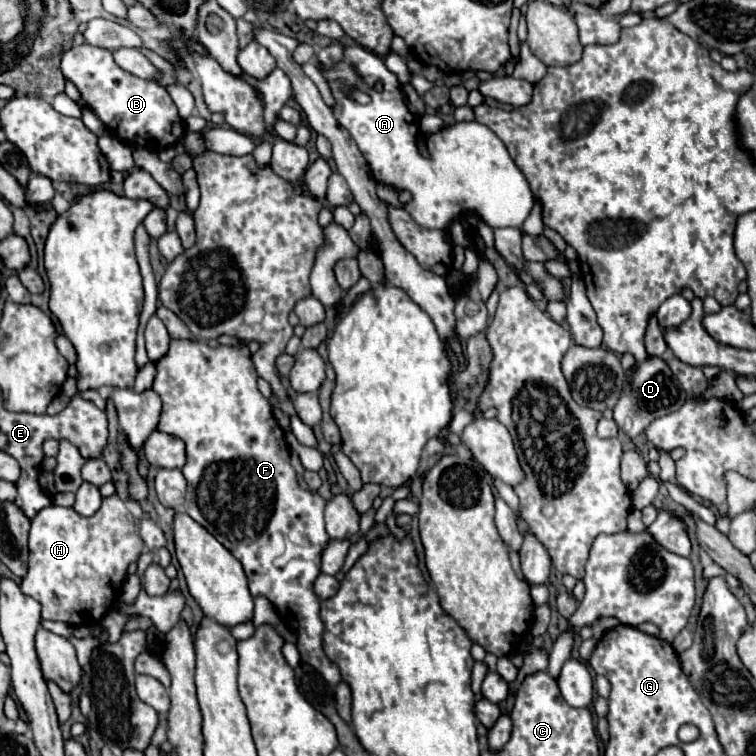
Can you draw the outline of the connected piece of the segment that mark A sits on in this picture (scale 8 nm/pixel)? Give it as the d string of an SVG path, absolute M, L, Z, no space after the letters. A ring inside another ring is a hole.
M360 45L346 47L358 59L344 57L330 71L322 71L332 89L336 105L332 107L338 123L352 135L362 151L372 177L378 183L398 191L408 191L412 199L404 203L410 217L426 229L446 229L462 211L474 211L492 227L518 227L526 221L534 207L534 195L526 177L510 159L504 143L476 121L454 123L430 135L430 157L424 159L416 143L416 117L408 111L400 79L388 71L380 55L368 55ZM354 49L358 51L354 53ZM356 65L356 71L350 67ZM350 91L366 91L372 101L368 105L354 103Z

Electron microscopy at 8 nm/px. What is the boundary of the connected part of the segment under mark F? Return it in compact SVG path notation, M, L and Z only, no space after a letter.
M172 339L170 341L170 349L168 353L158 359L156 365L156 377L154 377L154 385L152 389L158 391L158 397L162 399L162 415L160 415L160 421L158 421L158 431L162 433L170 433L170 435L176 435L180 437L184 443L186 443L186 455L188 455L188 461L186 465L182 467L182 473L188 481L188 493L186 493L186 503L184 503L184 511L194 519L198 521L202 527L206 527L244 567L244 573L248 577L248 585L250 585L250 593L252 595L264 595L274 607L276 611L280 613L280 617L288 619L292 629L298 633L298 651L302 655L302 661L304 663L310 663L324 679L326 683L330 683L332 687L340 683L340 671L338 667L324 655L322 651L322 631L324 631L324 623L320 619L320 601L316 599L314 591L312 591L312 585L316 581L316 577L320 575L320 555L324 551L324 547L328 545L328 535L326 535L326 529L324 529L324 499L318 495L318 493L308 493L304 489L298 487L296 483L296 471L294 467L290 465L290 449L286 445L286 439L284 439L284 431L280 429L280 425L276 423L274 415L272 415L272 407L280 407L284 411L284 407L288 407L288 413L292 413L292 401L276 401L274 397L272 399L266 399L258 387L256 387L256 369L254 369L254 363L250 359L250 351L248 347L228 347L228 345L218 345L218 347L210 347L208 343L204 341L190 341L190 339Z

